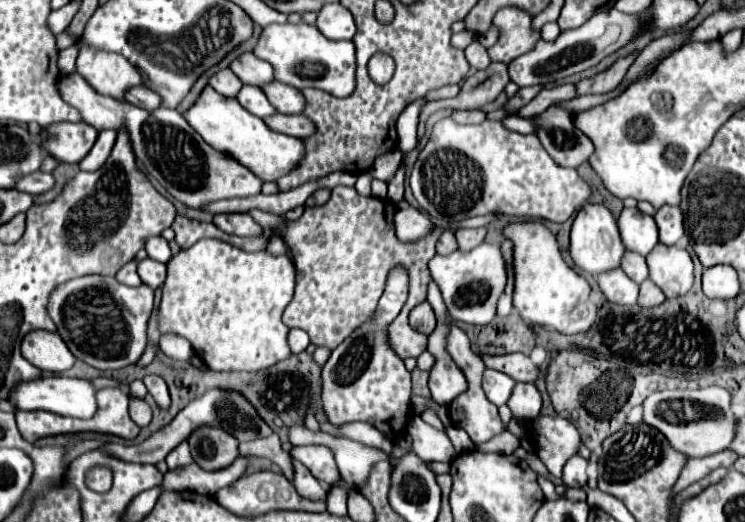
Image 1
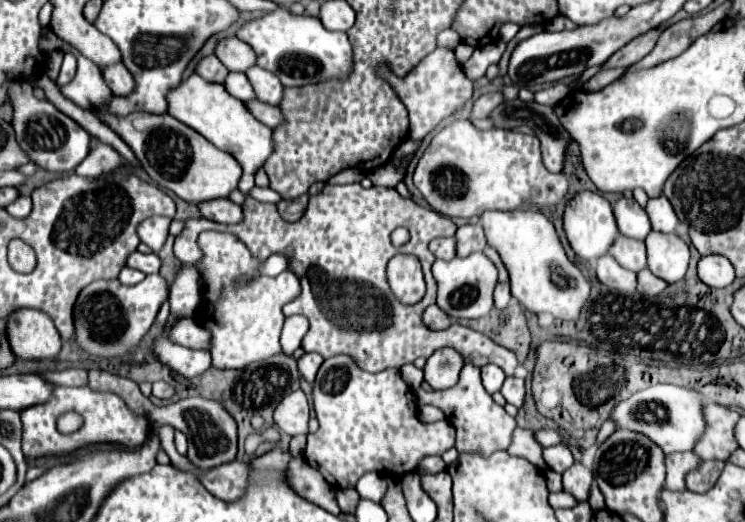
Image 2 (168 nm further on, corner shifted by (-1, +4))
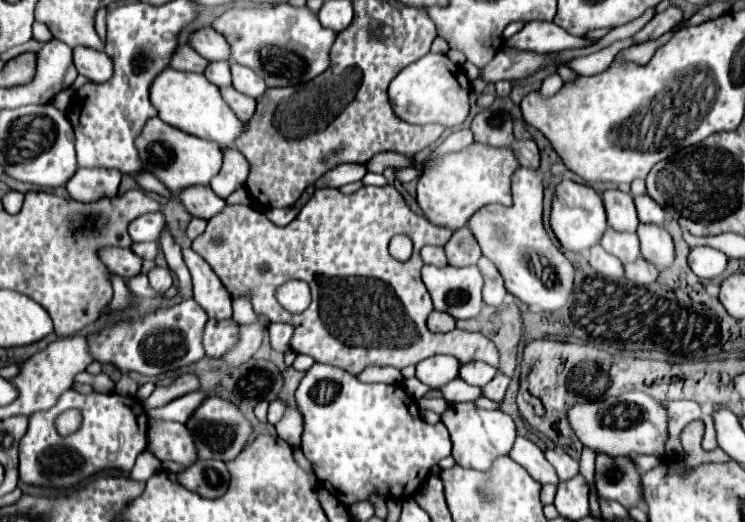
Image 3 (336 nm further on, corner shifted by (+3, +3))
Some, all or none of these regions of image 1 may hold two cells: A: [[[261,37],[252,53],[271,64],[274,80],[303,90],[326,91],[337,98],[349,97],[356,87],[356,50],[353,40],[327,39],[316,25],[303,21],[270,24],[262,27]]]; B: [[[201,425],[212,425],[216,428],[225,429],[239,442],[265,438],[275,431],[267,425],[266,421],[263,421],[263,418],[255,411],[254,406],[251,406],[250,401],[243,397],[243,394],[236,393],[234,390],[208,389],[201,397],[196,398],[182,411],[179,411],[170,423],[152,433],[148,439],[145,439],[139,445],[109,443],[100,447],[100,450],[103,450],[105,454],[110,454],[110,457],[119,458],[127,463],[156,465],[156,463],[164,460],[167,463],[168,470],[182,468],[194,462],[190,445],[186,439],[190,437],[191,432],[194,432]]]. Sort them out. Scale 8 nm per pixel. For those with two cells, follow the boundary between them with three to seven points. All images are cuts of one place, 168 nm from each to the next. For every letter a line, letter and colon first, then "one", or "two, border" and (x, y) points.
A: one
B: two, border (186, 440), (182, 440), (164, 459)

